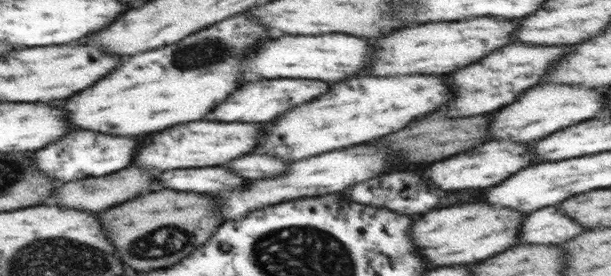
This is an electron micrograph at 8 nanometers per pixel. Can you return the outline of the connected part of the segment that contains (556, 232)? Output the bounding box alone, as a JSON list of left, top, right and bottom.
[520,207,584,243]

